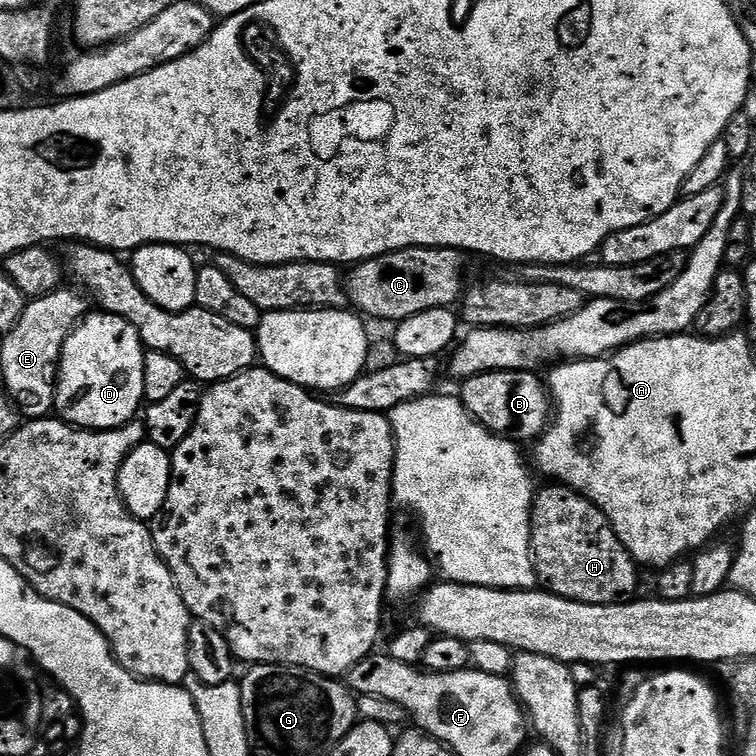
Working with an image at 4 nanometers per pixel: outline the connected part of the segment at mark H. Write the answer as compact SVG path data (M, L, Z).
M559 482L532 497L532 555L547 591L583 604L619 604L637 595L638 565L592 500Z

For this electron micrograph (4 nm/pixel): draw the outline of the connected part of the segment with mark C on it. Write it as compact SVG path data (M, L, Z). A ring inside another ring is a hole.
M403 248L362 260L347 273L346 296L365 317L391 322L422 314L422 310L452 308L466 291L464 259L465 253L458 248Z

